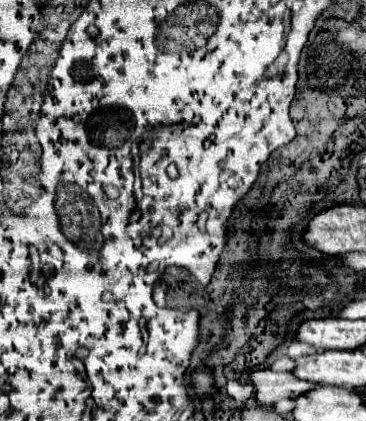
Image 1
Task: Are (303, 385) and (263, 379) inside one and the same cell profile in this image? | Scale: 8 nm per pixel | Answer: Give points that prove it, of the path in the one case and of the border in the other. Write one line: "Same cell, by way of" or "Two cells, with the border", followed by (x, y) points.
Same cell, by way of (283, 387)

